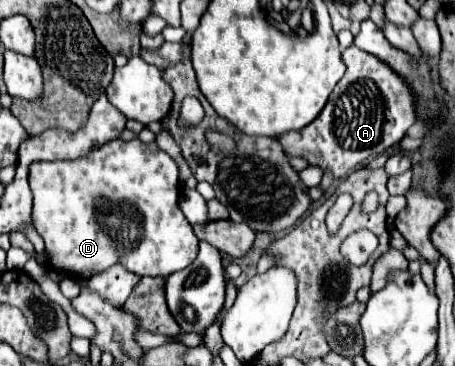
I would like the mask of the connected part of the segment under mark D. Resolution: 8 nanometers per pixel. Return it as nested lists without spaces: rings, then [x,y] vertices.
[[[114,139],[108,141],[102,147],[92,149],[92,153],[72,159],[72,161],[42,161],[42,163],[32,163],[30,165],[30,189],[34,195],[34,209],[32,209],[32,225],[38,231],[38,235],[44,239],[46,243],[46,251],[44,251],[44,263],[50,269],[62,271],[70,277],[94,277],[98,273],[104,273],[106,269],[110,269],[112,265],[124,265],[124,269],[130,269],[130,273],[136,273],[140,277],[144,275],[152,275],[152,277],[168,277],[176,271],[182,271],[184,267],[188,267],[196,255],[198,255],[198,237],[192,231],[192,225],[188,223],[188,219],[184,217],[180,203],[178,203],[178,185],[180,185],[180,171],[176,161],[162,151],[156,143],[142,143],[140,139],[132,139],[132,141],[122,141],[122,139]]]

